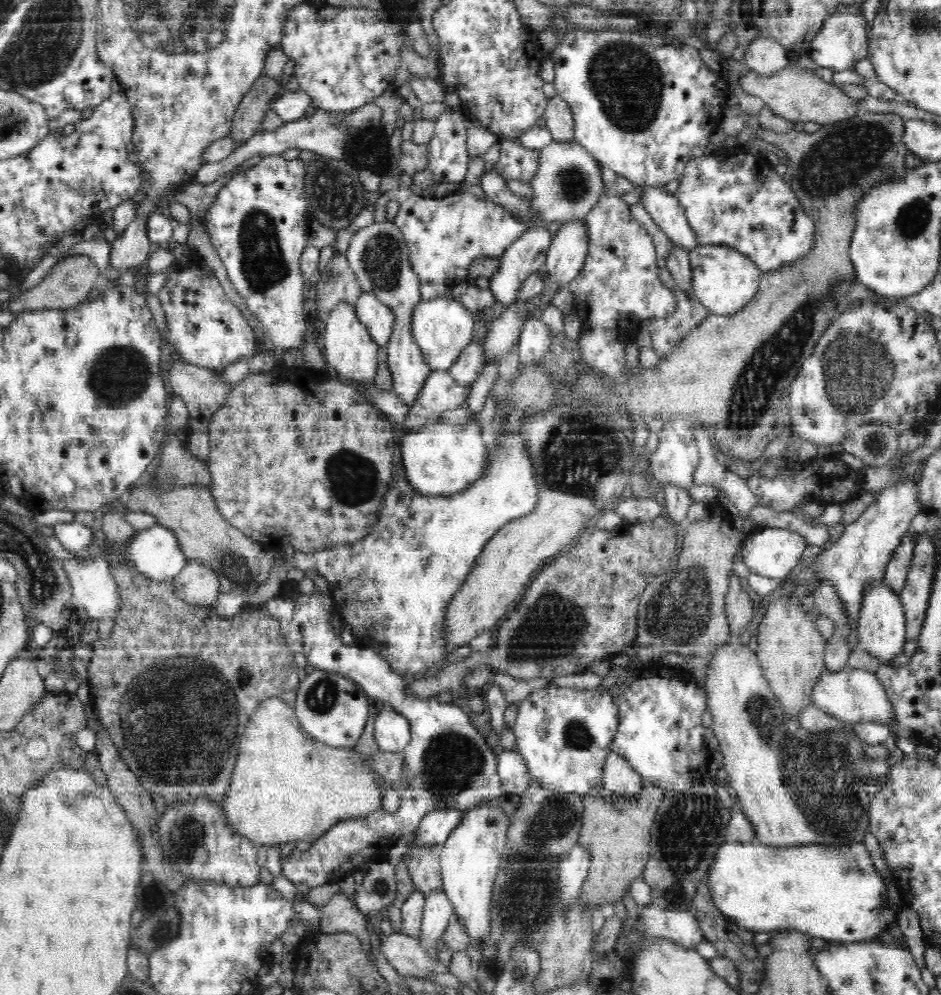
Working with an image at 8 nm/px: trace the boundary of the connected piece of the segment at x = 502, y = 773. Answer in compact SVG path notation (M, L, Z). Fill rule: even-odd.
M504 750L497 756L497 775L501 779L504 792L514 798L531 783L525 760L517 750Z

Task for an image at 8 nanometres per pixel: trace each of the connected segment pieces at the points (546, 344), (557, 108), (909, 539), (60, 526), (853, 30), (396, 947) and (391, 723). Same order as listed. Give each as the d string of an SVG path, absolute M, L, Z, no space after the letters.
M540 316L528 318L522 326L518 350L520 365L532 365L543 360L550 350L550 329Z
M556 95L548 100L543 117L554 141L574 140L575 122L570 105Z
M909 532L906 533L900 541L899 547L895 548L892 553L885 570L884 582L898 594L900 594L901 588L905 585L907 579L913 558L914 544L913 536Z
M78 521L68 523L56 523L52 525L55 537L78 558L89 555L92 548L89 548L95 540L93 528L86 527Z
M842 8L824 24L822 30L812 39L809 58L818 66L834 71L850 71L862 58L868 56L867 23L861 8Z
M400 932L383 936L379 944L379 952L400 974L425 978L427 974L447 972L438 957L432 958L418 939L410 938Z
M391 707L382 708L375 719L374 741L380 752L400 754L410 743L412 733L408 720Z

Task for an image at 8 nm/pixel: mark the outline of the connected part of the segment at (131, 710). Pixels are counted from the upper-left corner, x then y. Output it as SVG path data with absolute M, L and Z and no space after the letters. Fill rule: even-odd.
M122 507L105 509L101 514L102 533L106 538L106 542L108 542L108 554L105 555L105 559L109 564L109 574L112 575L113 582L117 584L117 598L119 598L117 602L119 607L118 616L116 616L116 628L114 628L114 634L106 642L98 638L88 644L81 642L74 642L72 644L74 657L80 658L82 664L86 664L87 680L90 684L89 691L92 704L94 704L94 711L96 711L104 731L108 733L112 743L116 745L120 758L124 760L128 769L150 794L154 792L161 794L168 804L188 804L200 799L212 800L214 797L221 797L225 790L228 789L230 777L233 776L240 738L244 735L247 723L258 706L270 697L280 697L288 705L294 706L299 684L303 676L303 673L300 672L293 662L294 651L287 644L287 639L283 635L278 621L267 615L265 610L248 609L247 607L243 608L240 613L232 618L220 618L213 606L188 604L187 601L176 595L172 579L162 581L151 580L150 577L146 576L146 573L139 572L136 569L136 565L126 563L122 556L128 552L126 548L130 546L131 538L137 533L137 530L125 519L125 510ZM241 669L251 672L251 679L246 687L242 687L236 677L236 672Z

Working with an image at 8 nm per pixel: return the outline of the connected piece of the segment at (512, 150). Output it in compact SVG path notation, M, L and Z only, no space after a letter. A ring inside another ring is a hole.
M516 137L501 140L500 156L497 161L500 178L523 180L530 184L539 168L540 149L530 149L522 145Z

